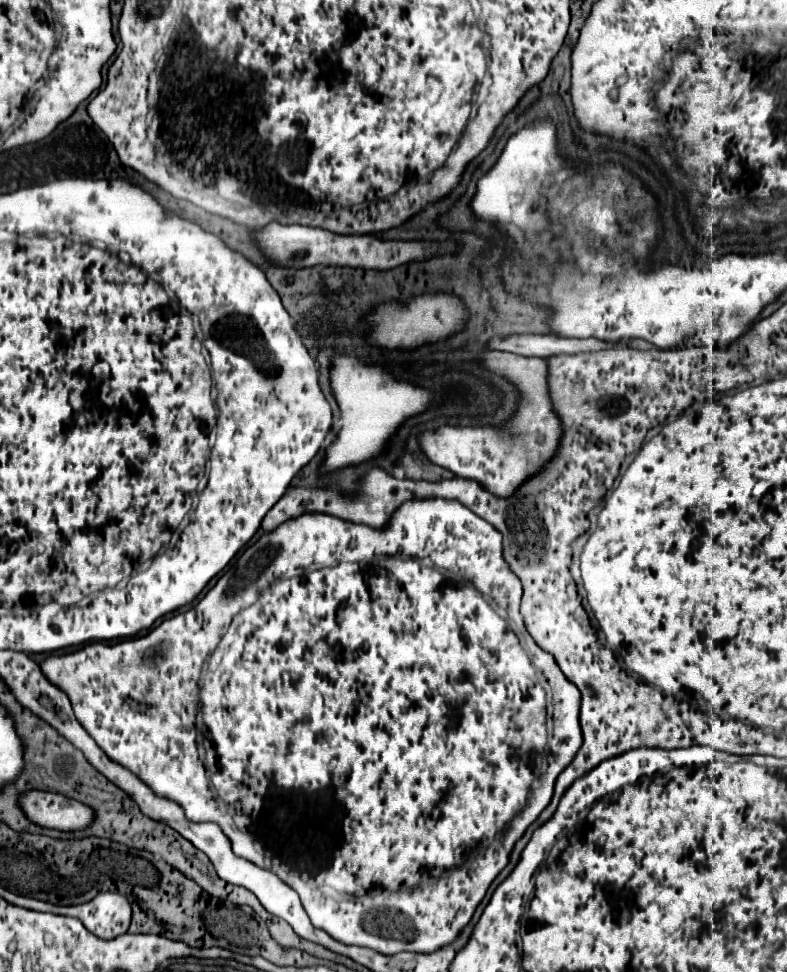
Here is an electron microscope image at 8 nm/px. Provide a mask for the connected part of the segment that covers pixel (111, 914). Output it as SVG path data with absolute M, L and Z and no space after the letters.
M114 892L98 894L94 900L78 906L54 906L54 904L40 904L40 900L28 900L24 896L12 896L12 904L24 906L28 910L40 910L40 912L52 912L52 914L64 914L74 916L82 920L82 924L100 938L116 938L118 934L124 934L130 924L130 904L124 896Z

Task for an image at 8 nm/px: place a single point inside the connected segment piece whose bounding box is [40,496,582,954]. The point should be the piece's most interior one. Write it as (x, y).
(331, 750)

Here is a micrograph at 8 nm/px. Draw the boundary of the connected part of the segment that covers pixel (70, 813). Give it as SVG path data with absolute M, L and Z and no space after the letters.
M26 792L24 814L40 826L66 832L84 830L96 818L94 810L86 804L52 792Z

